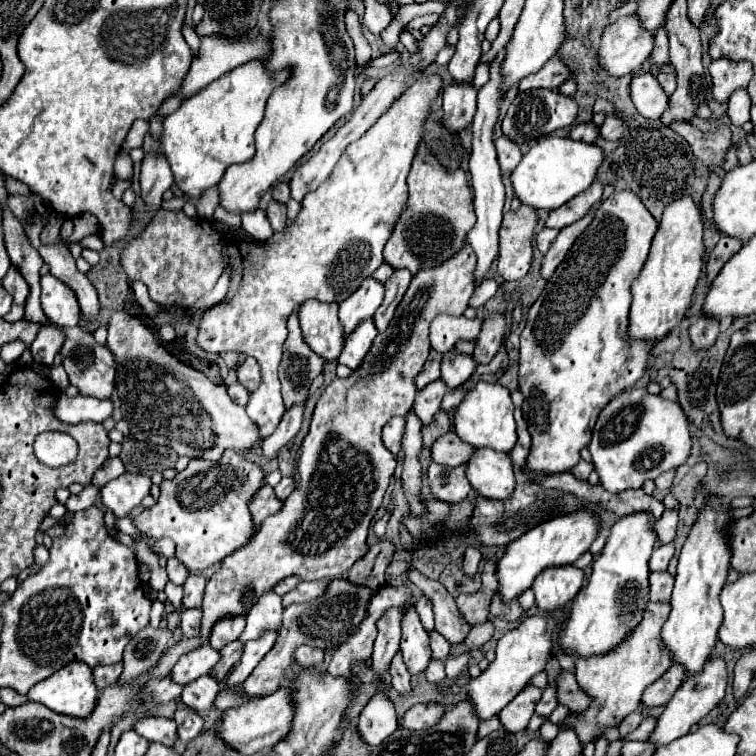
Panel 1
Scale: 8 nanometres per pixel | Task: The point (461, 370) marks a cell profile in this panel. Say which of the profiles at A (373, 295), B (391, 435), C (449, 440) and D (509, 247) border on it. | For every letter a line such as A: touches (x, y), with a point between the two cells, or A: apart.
A: apart
B: apart
C: apart
D: apart

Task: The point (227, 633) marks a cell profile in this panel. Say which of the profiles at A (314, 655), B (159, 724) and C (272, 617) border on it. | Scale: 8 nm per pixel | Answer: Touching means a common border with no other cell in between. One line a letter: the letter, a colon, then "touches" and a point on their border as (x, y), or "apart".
A: apart
B: apart
C: touches (243, 628)

